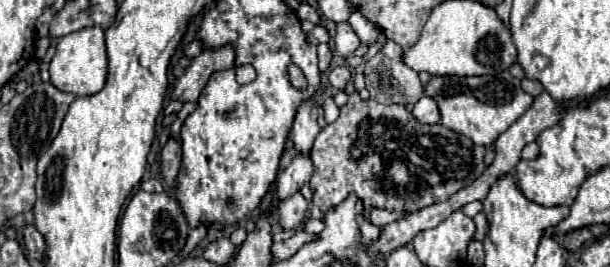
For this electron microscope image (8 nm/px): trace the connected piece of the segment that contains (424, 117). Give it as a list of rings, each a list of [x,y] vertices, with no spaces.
[[[422,96],[422,98],[416,102],[412,114],[414,114],[414,118],[416,118],[418,122],[424,122],[424,124],[436,124],[436,122],[440,122],[438,104],[436,104],[436,100],[432,100],[430,96]]]

